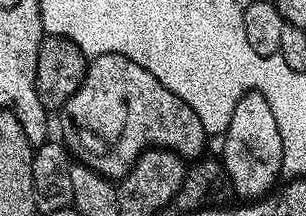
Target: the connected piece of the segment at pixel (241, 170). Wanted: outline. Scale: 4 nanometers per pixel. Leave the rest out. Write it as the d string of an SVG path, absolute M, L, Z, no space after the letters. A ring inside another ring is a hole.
M245 93L239 103L235 103L223 140L225 146L220 156L233 184L234 194L241 199L266 196L278 184L277 176L280 178L283 173L283 143L279 127L275 127L275 115L271 115L271 107L267 107L267 99L263 99L261 93Z

